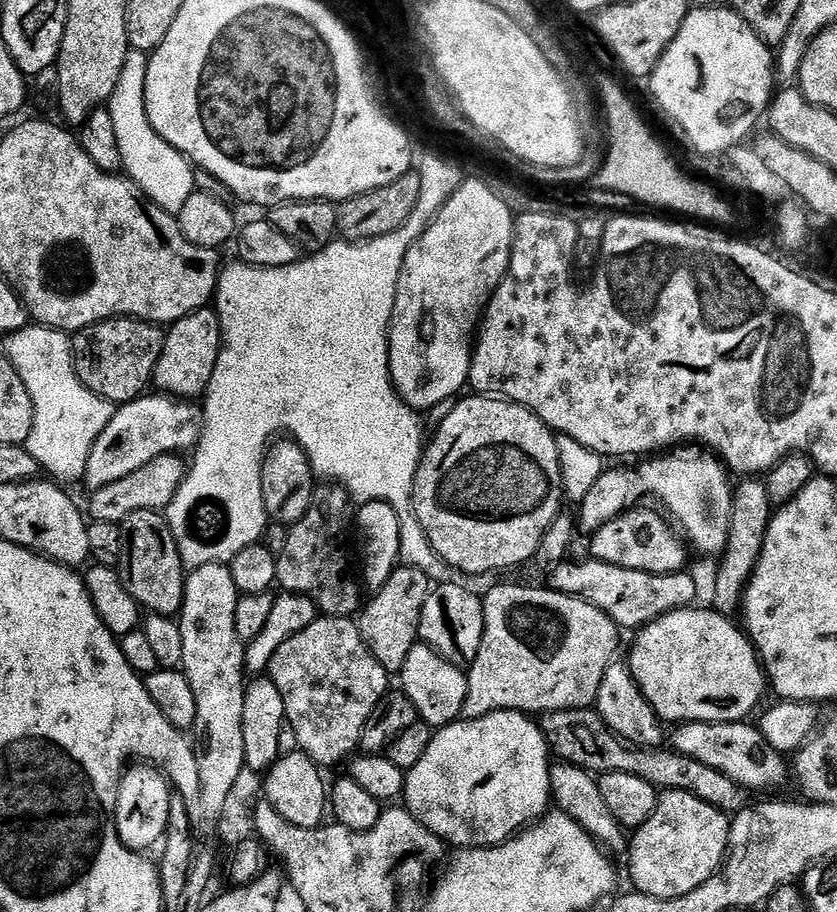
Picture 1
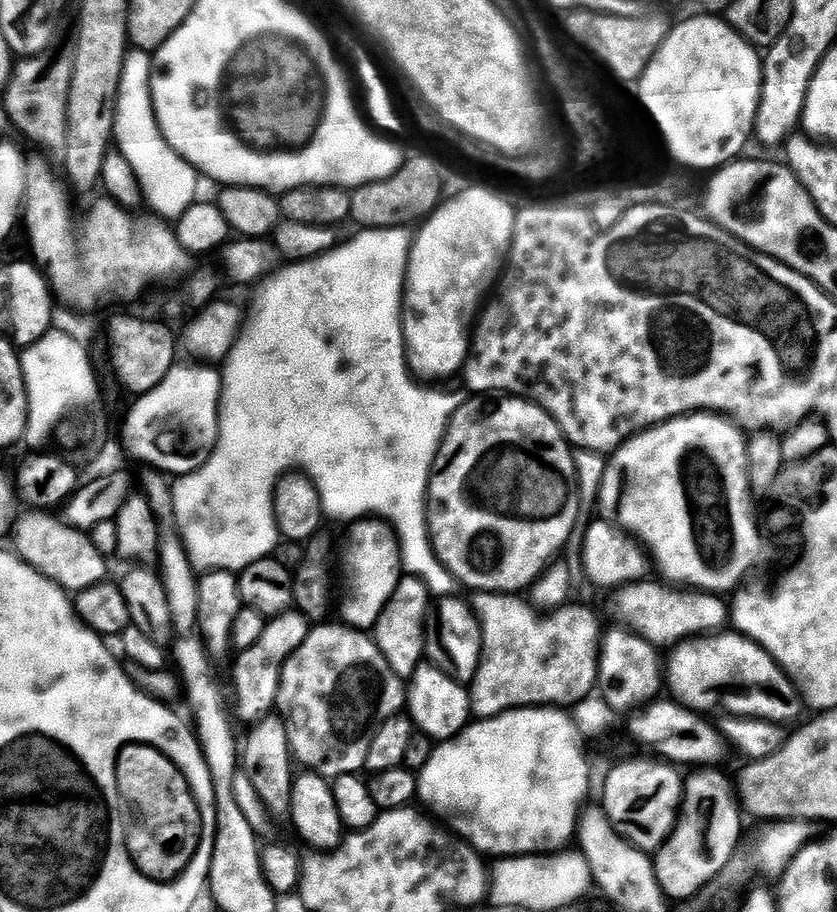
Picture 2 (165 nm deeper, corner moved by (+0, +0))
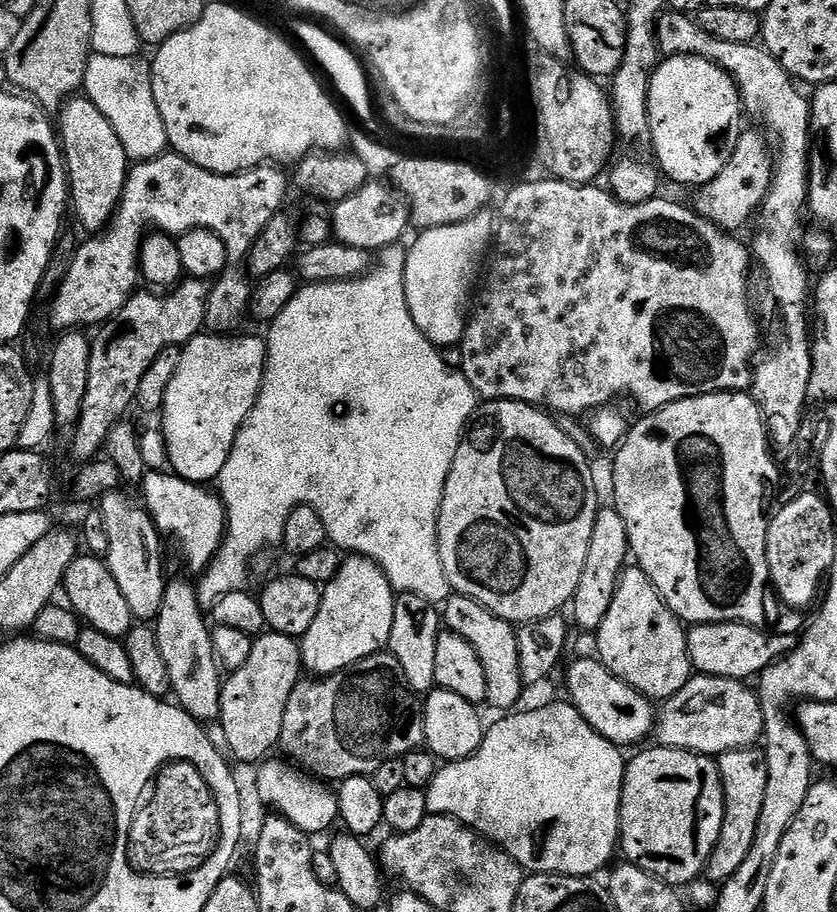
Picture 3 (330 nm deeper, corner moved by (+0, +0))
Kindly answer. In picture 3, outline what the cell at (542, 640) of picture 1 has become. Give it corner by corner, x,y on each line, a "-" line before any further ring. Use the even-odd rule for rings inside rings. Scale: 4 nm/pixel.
459,594
449,595
448,599
444,601
442,605
442,624
447,631
464,638
474,648
474,654
478,654
478,658
482,662
482,670
486,670
487,703
489,705
493,704
496,708
508,708
504,710
515,709
519,705
516,703
520,700
520,691
525,691
526,685
524,679
520,677
518,642
516,641
516,628
514,625
509,620
498,618
490,610
486,610
477,600

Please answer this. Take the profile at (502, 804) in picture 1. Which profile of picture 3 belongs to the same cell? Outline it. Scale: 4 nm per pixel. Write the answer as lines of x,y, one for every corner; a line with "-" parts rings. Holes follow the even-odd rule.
571,702
564,704
544,704
541,708
532,708
529,712
513,711
505,720
500,720
496,725
489,727
482,738
482,746
470,758
453,760
437,767
434,778
426,790
428,793
428,811
437,816
448,816
451,820
458,820
460,823
471,828
478,836
484,837
495,847
501,848
503,852
515,863
520,865
525,873
535,874
547,872
558,876
587,876
595,877
596,872
603,873
613,863
612,855
617,855
620,842
620,795
624,785
624,770
626,767
626,756
623,756
621,749
611,744

